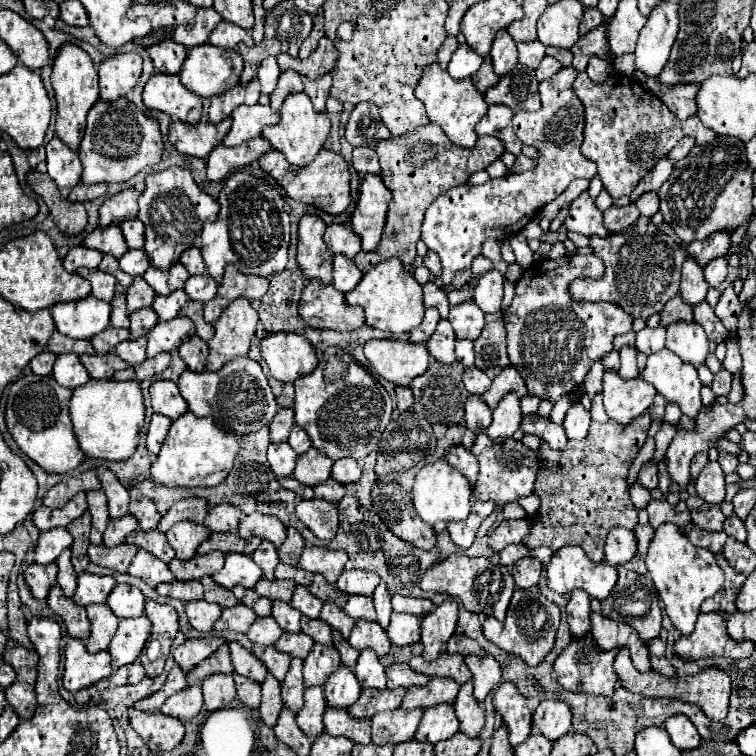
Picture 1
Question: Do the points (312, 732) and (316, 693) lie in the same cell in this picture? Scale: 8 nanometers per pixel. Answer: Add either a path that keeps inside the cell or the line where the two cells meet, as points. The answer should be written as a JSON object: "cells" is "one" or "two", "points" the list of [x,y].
{"cells":"one","points":[[315,713]]}

